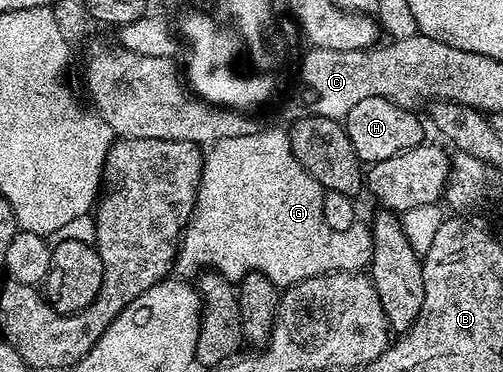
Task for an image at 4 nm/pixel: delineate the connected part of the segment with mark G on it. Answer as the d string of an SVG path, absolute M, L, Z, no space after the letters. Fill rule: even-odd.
M265 126L258 133L226 137L211 144L204 157L200 185L196 188L196 208L180 236L175 270L181 276L194 277L207 269L229 281L238 281L257 271L278 285L291 285L332 271L363 272L372 261L372 232L360 221L350 229L330 229L322 217L324 193L318 181L298 165L298 157L294 157L290 149L287 130Z

